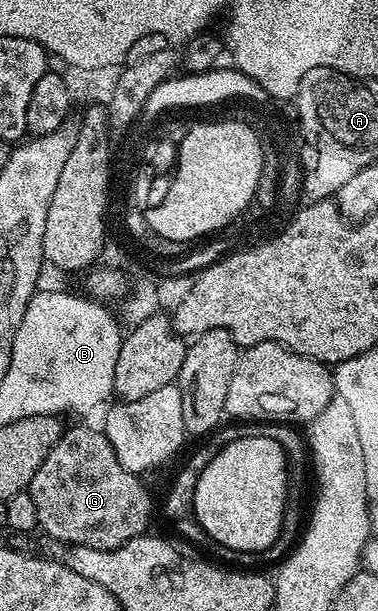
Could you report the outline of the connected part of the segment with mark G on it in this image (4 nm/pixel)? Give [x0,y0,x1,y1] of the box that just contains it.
[27,426,153,550]

